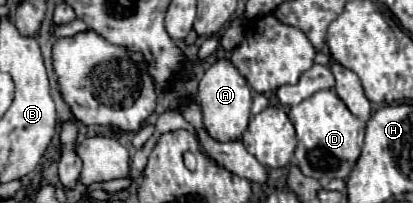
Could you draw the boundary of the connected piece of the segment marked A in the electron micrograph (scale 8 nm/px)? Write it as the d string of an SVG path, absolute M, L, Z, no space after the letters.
M220 59L210 65L204 77L198 83L198 103L202 107L202 125L208 135L220 143L224 141L238 141L248 127L250 105L252 105L252 91L248 83L228 59Z

